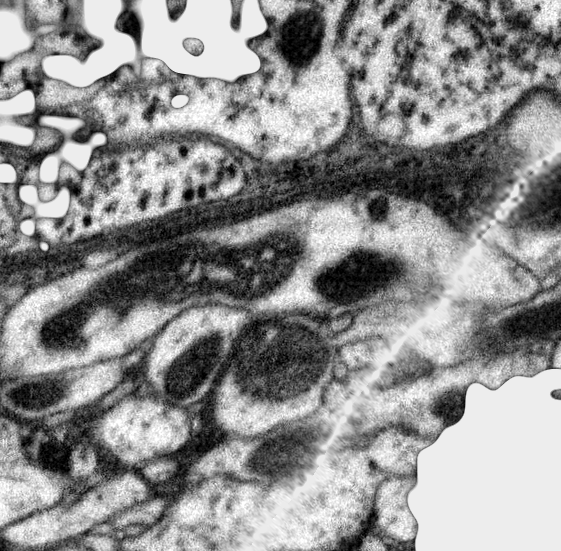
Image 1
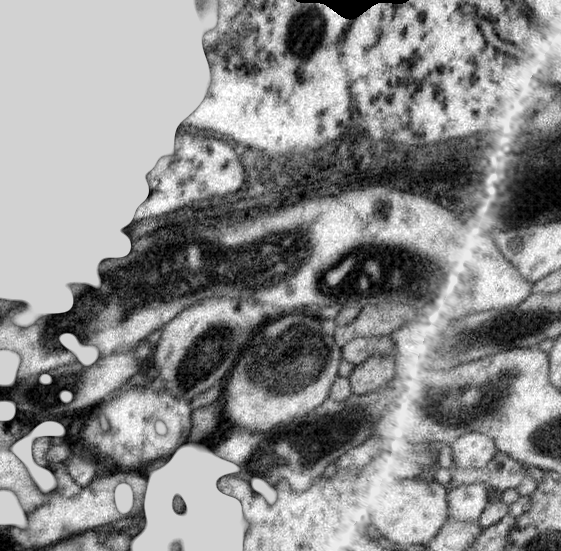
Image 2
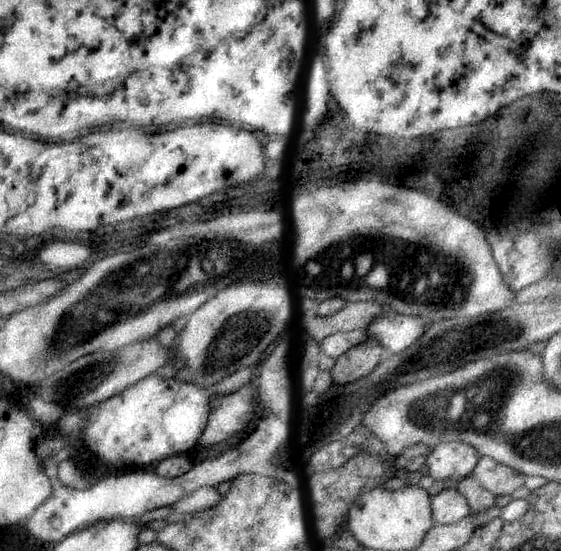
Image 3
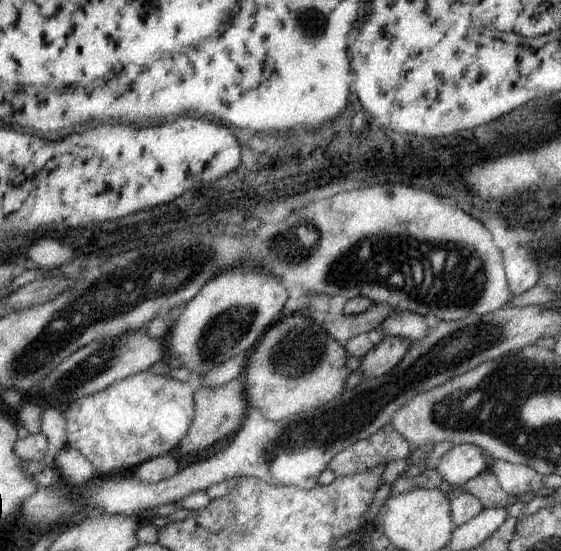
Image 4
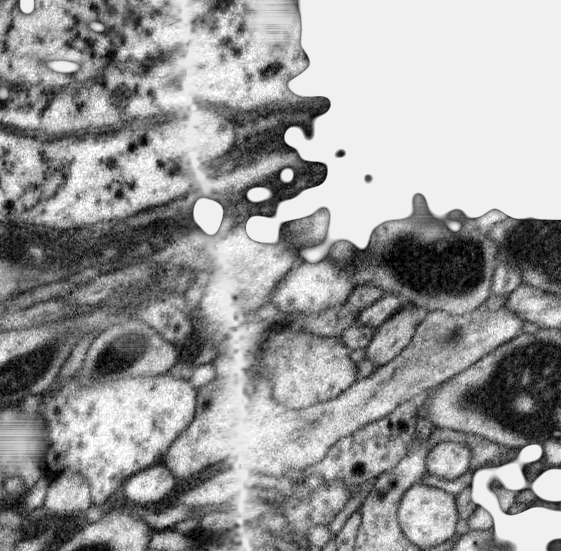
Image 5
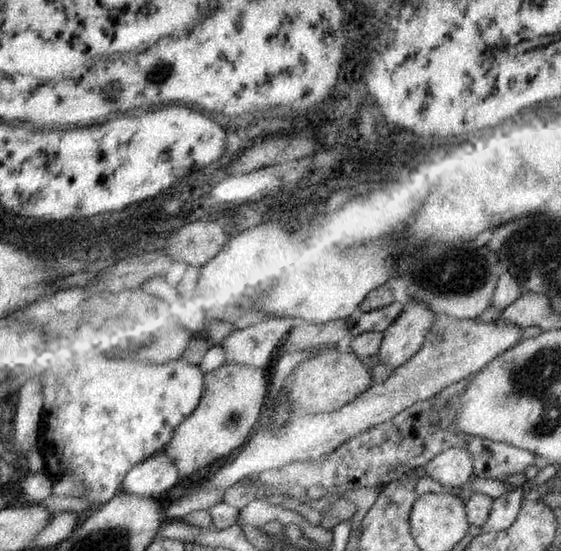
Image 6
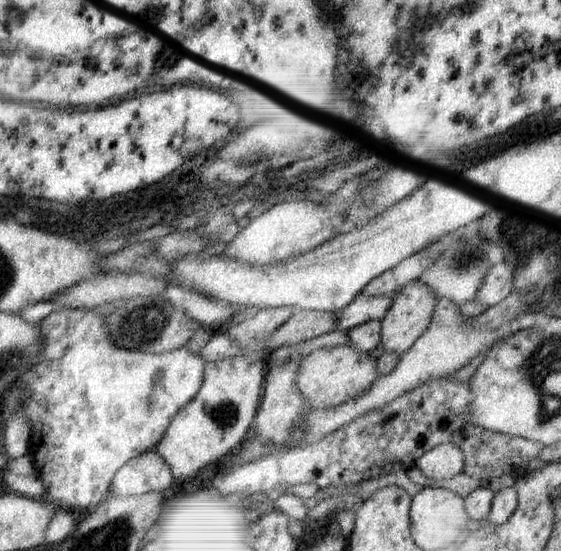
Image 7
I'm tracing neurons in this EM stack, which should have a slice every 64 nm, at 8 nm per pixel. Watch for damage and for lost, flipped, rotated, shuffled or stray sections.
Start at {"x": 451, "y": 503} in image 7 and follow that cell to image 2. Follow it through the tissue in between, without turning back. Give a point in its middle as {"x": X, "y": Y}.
{"x": 410, "y": 512}

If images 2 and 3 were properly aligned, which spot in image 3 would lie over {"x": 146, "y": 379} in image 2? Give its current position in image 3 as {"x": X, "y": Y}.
{"x": 163, "y": 373}

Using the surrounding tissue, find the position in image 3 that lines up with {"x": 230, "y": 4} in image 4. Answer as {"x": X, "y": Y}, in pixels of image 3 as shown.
{"x": 253, "y": 4}

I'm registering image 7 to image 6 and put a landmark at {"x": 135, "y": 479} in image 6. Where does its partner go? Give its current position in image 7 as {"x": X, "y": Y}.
{"x": 131, "y": 477}

